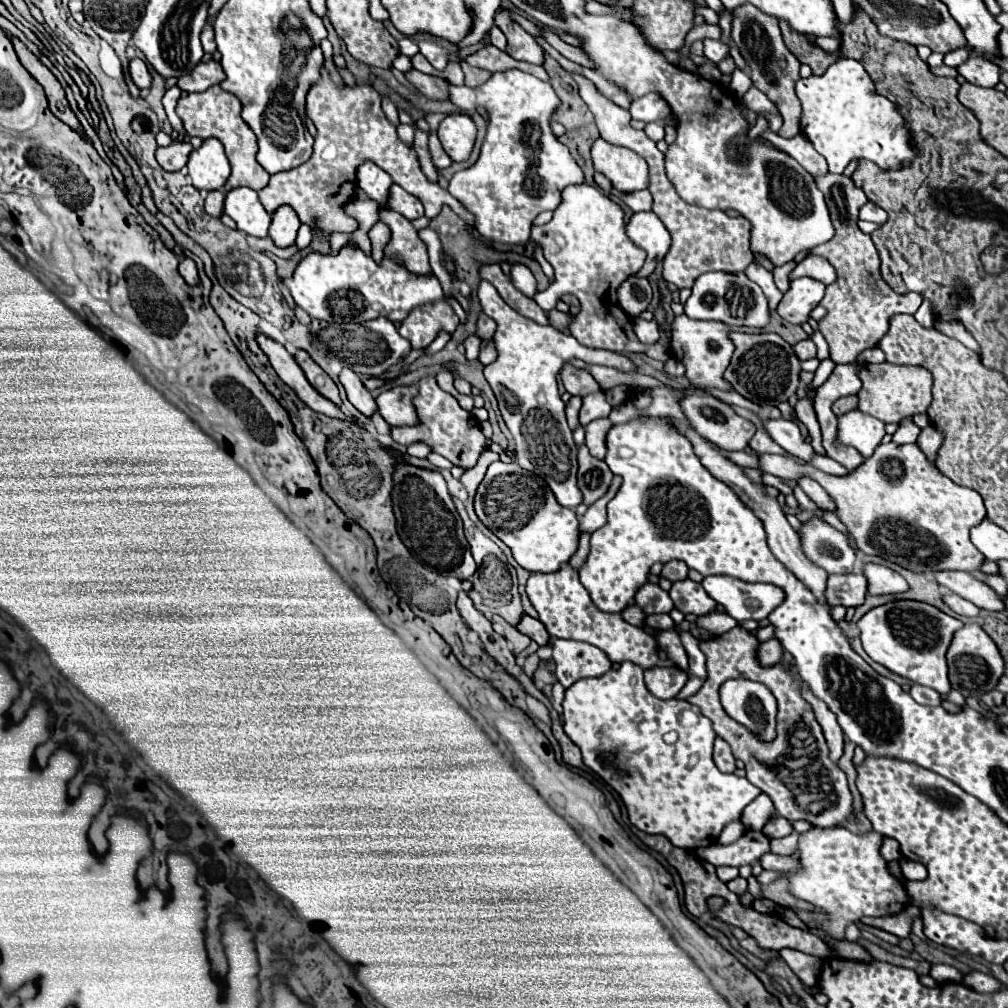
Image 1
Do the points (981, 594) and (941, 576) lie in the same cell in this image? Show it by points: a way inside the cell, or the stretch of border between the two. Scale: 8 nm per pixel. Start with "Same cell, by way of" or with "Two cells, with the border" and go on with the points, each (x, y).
Same cell, by way of (973, 592)

